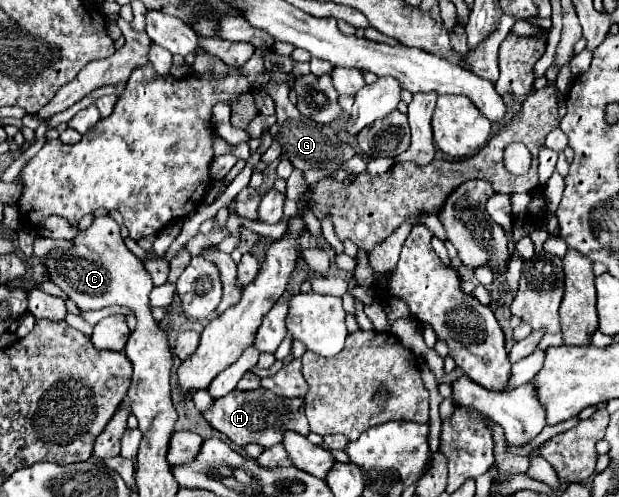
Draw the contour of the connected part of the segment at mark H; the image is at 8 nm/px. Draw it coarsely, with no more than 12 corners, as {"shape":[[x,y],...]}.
{"shape":[[232,391],[206,421],[244,447],[308,435],[304,397]]}

